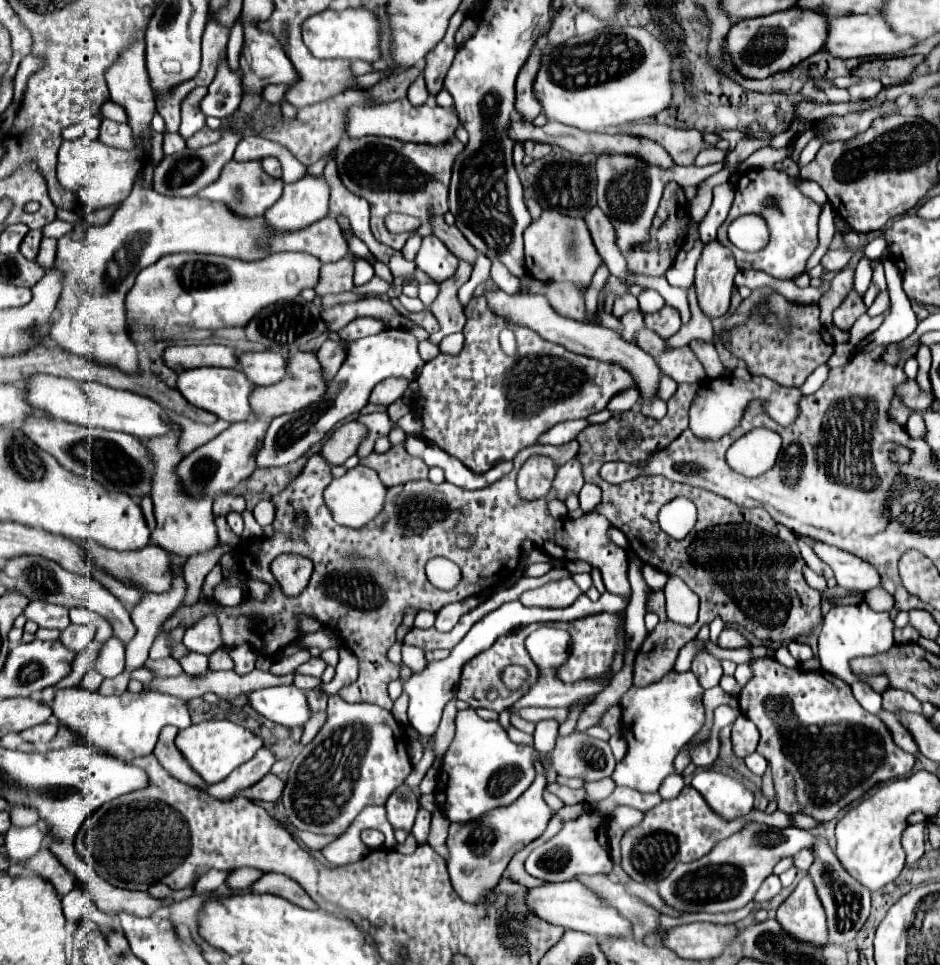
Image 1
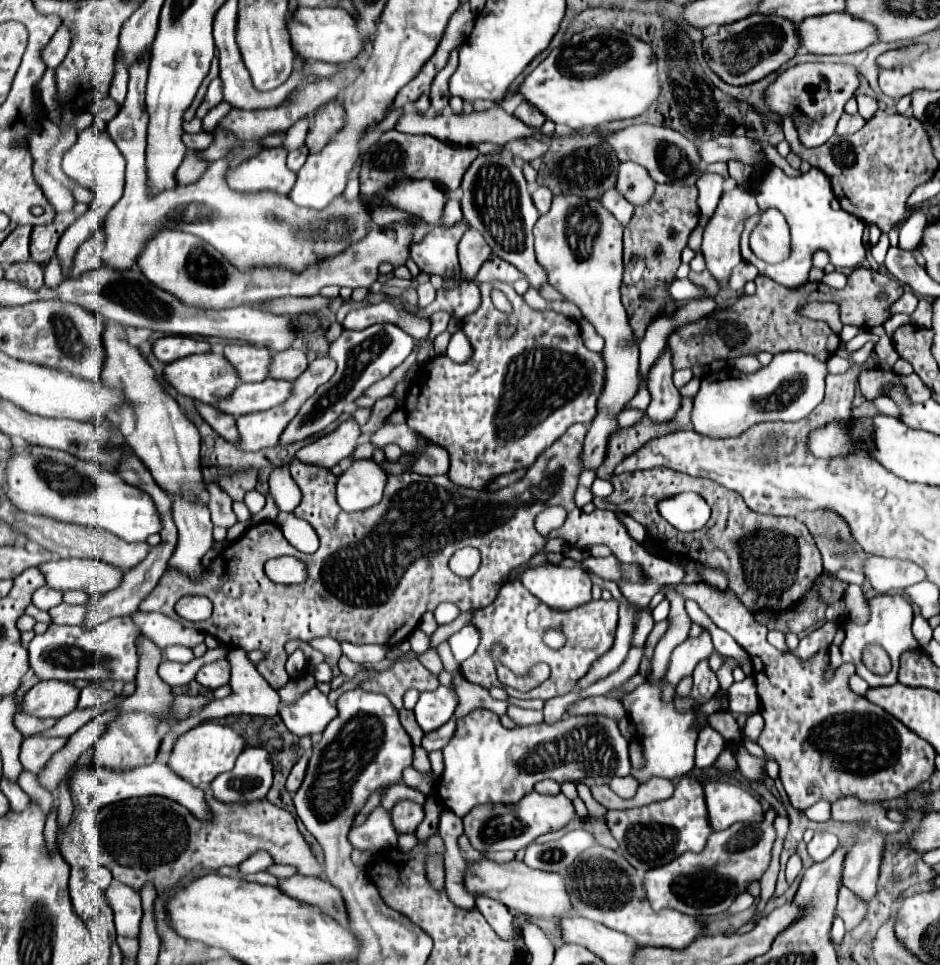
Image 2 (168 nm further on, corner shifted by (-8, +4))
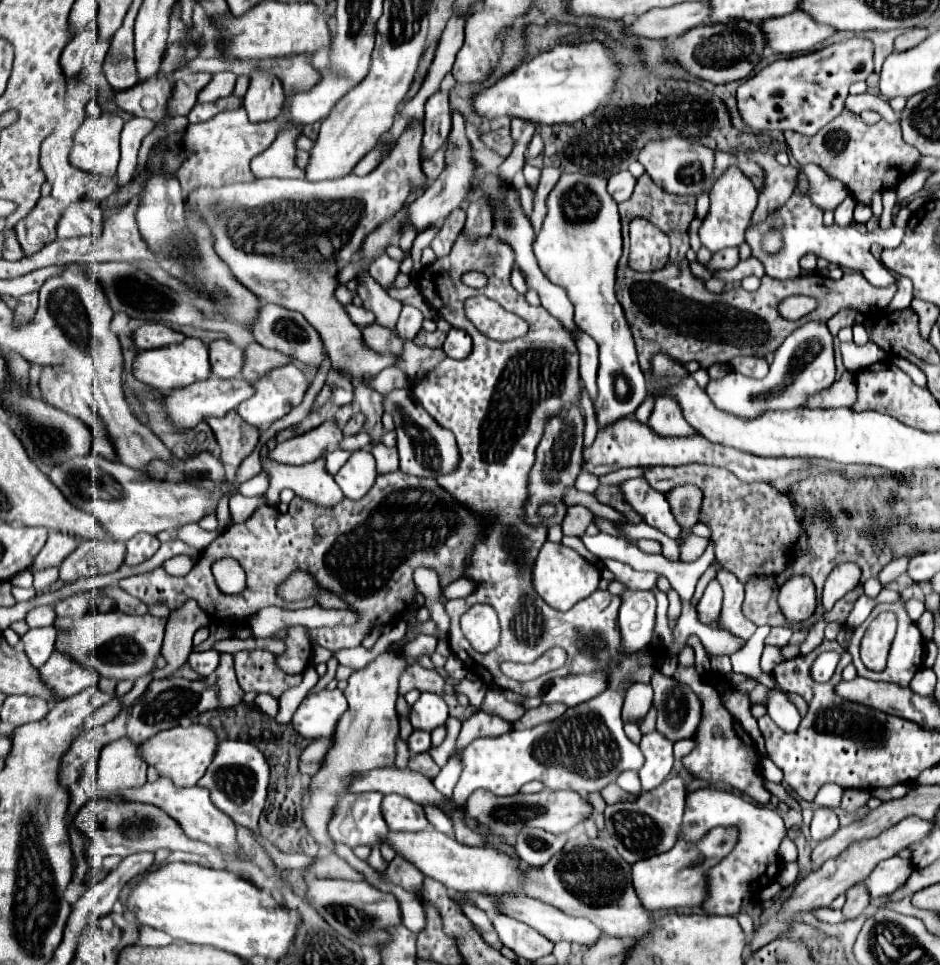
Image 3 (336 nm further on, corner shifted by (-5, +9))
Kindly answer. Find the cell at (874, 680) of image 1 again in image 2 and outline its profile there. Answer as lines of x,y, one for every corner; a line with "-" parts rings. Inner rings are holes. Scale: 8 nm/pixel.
888,592
888,594
878,594
874,598
868,600
868,610
870,610
870,618
868,622
860,624
856,620
846,620
838,632
836,632
836,638
830,646
830,662
832,662
832,668
838,668
840,664
854,664
856,666
856,674
860,678
864,678
872,688
876,686
890,686
890,684
896,684
896,676
898,676
898,660
900,660
900,654
906,652
906,650
914,650
918,648
918,642
914,640
912,636
912,630
910,630
910,624
912,624
912,606
910,602
898,594
898,592
-
868,644
876,644
880,648
886,650
886,654
890,656
892,660
892,670
884,676
878,676
874,672
870,672
866,668
866,664
862,662
862,656
864,656
864,650
868,648

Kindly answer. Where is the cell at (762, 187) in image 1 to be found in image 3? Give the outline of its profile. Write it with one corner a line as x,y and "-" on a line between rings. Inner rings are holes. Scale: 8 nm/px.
797,191
793,193
793,197
783,207
779,207
775,213
771,213
763,223
749,227
745,233
745,241
751,245
753,255
765,265
765,273
771,277
777,277
777,279
797,277
801,271
799,259
811,251
817,257
827,259
829,263
837,263
845,269
859,271
875,287
887,287
887,285
897,281
895,275
891,271
887,271
887,267
883,267
883,263
871,255
871,251
869,251
871,245
863,233
859,233
855,227
845,227
845,229
839,225
825,227
823,225
823,211
819,207
815,207
809,197
801,197
-
771,227
775,227
783,239
783,249
775,255
767,255
765,251
761,251
763,233
767,233

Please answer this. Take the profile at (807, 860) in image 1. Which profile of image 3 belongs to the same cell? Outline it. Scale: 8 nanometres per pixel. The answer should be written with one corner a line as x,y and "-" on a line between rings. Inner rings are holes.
817,807
813,821
811,821
811,837
815,841
825,841
839,829
839,819
835,809
831,807

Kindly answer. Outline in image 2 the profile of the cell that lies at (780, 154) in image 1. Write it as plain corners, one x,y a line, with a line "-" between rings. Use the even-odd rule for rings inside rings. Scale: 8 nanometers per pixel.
808,62
782,72
778,80
768,86
766,102
770,106
770,112
780,119
787,115
792,116
802,146
814,148
832,138
836,122
844,112
844,104
854,96
856,88
858,88
858,72
854,66

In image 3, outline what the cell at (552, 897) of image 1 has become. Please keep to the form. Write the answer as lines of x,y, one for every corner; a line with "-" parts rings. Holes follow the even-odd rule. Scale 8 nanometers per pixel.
429,827
419,833
393,833
389,831
383,837
381,845
389,845
405,861
413,863
423,875
443,883
453,891
487,891
491,895
505,895
519,891
519,863
495,849
487,847
467,847
457,843
453,837
439,833

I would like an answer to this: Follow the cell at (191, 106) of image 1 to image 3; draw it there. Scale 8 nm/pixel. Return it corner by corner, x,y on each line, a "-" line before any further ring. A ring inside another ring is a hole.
225,71
225,73
217,73
211,83
199,93
199,103
209,103
209,101
215,101
215,99
221,99
221,97
229,97
235,89
235,73
231,71

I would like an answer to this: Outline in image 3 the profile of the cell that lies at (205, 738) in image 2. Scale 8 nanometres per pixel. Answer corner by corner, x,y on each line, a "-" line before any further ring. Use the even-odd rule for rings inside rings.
193,723
187,727
181,727
181,725
171,727
167,731
159,731
159,735
153,735
151,739
139,743
141,759
147,765
155,767
159,775
171,779
179,787
191,787
203,777
203,771
213,761
215,749
217,749
217,735
213,733
213,729
199,725
199,723

